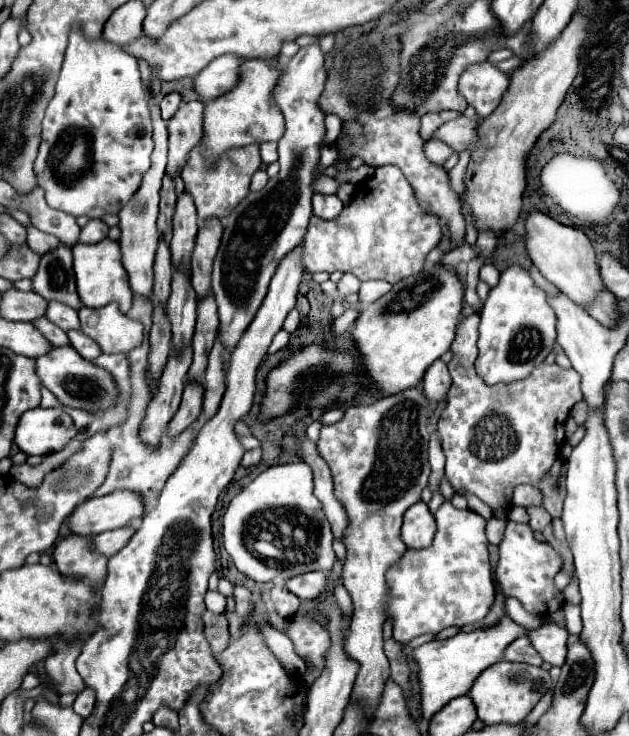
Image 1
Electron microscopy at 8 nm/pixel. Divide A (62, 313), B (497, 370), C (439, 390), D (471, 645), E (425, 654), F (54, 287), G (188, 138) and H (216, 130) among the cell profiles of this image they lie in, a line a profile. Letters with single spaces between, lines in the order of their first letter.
A
B
C
D E
F
G
H

